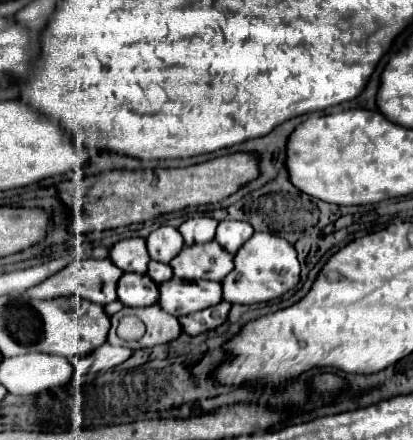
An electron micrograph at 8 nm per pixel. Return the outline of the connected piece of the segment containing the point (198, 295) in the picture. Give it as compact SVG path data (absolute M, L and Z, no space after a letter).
M171 279L159 285L159 293L161 293L159 295L161 309L165 309L175 317L191 315L223 301L221 283L215 283L215 281L183 283L183 281Z

